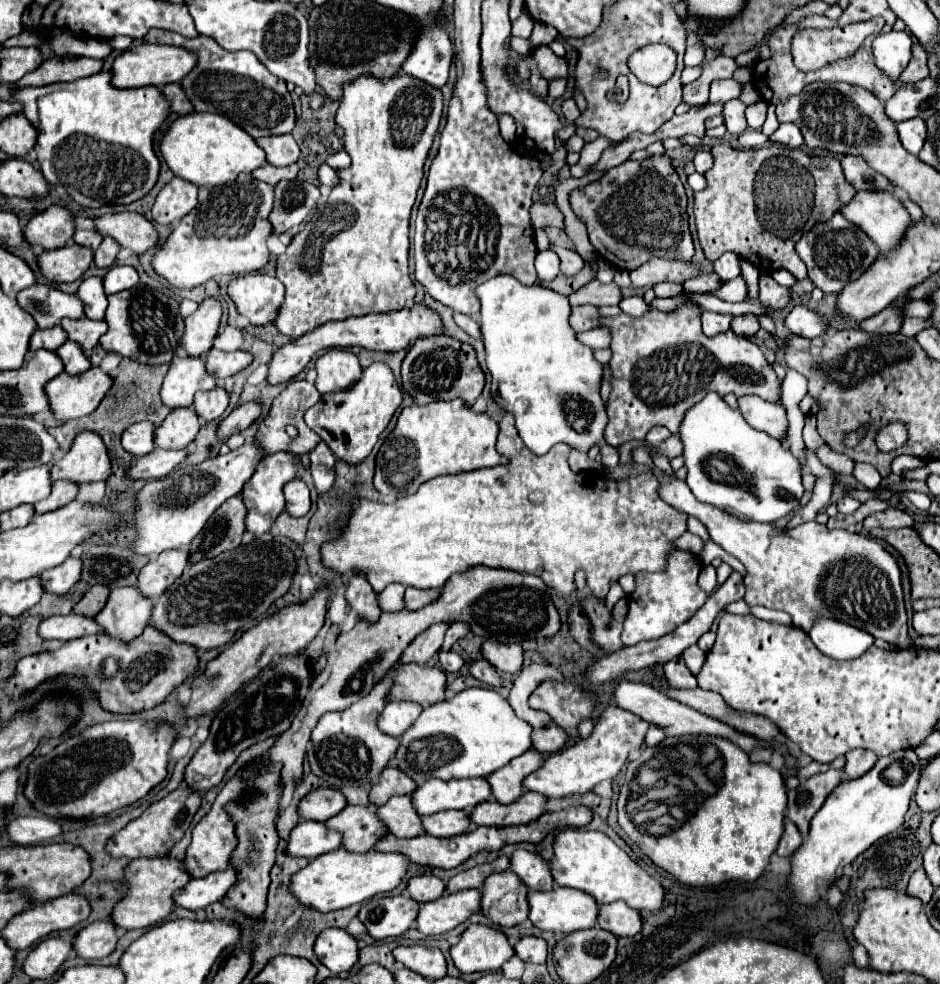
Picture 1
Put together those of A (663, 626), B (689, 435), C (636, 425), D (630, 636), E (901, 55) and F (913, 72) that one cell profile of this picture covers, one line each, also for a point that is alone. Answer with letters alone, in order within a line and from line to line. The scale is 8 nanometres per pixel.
A D
B
C
E
F

